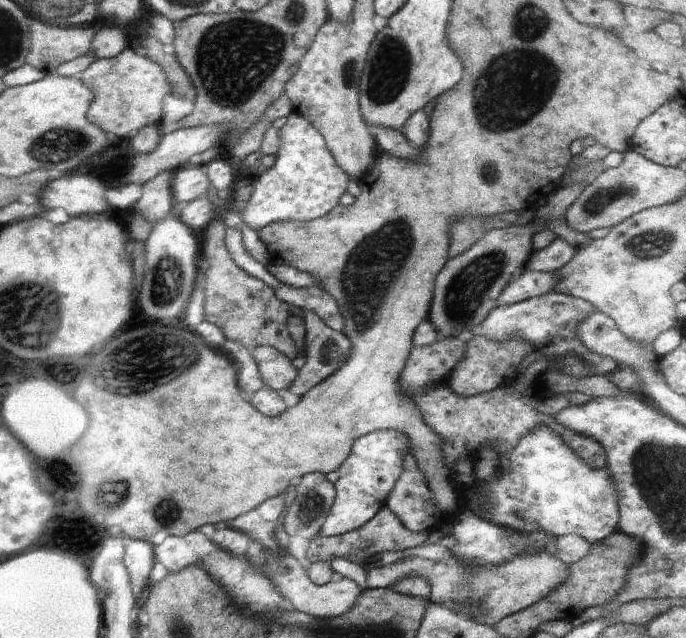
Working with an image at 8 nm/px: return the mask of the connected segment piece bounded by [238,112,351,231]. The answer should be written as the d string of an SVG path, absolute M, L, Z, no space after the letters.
M298 112L288 115L286 124L278 132L278 140L274 164L256 176L254 182L258 182L258 186L252 191L246 208L238 211L242 222L255 231L272 222L308 222L324 216L338 204L340 194L346 192L351 180L340 170L326 141L306 116Z

